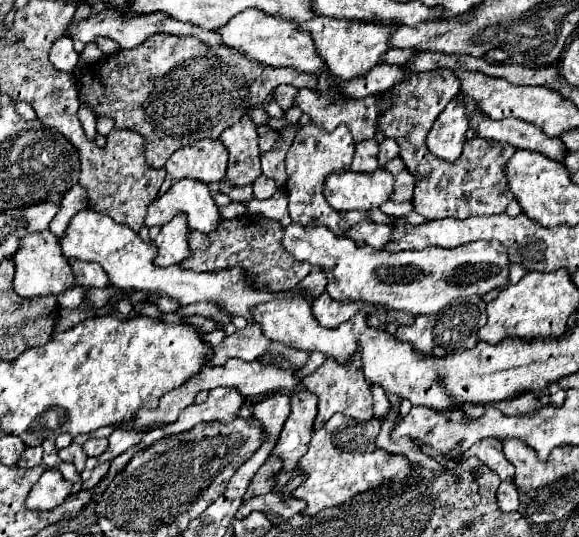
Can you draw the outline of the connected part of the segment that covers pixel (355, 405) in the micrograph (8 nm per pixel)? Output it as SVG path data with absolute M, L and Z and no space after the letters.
M359 354L353 356L347 364L339 364L337 360L327 358L323 366L319 366L313 374L303 378L301 382L309 392L315 392L319 396L319 414L317 414L317 420L315 420L315 428L321 428L335 412L349 416L349 418L355 418L355 420L361 420L361 422L373 418L371 384L363 376Z

